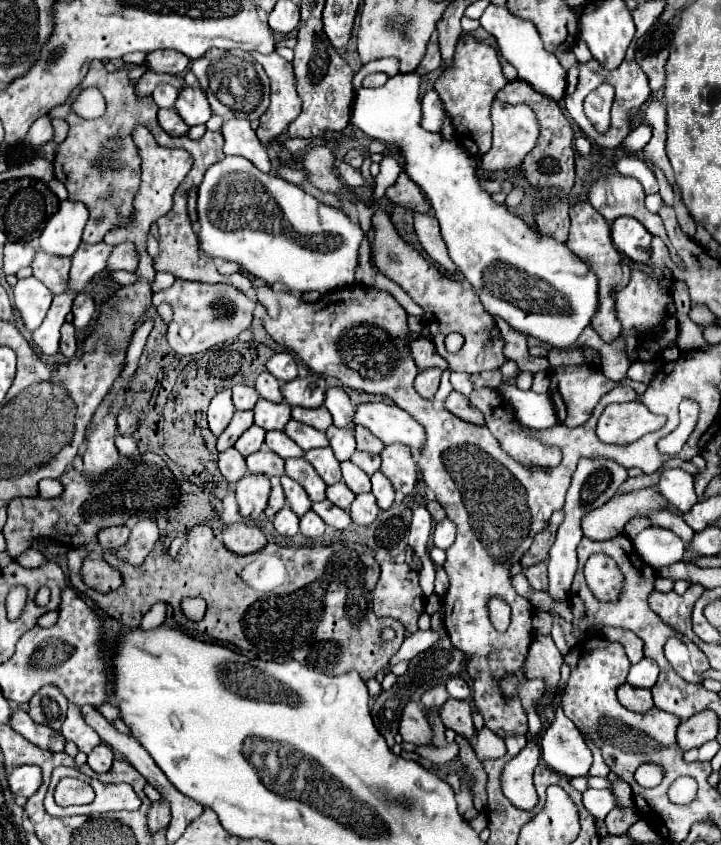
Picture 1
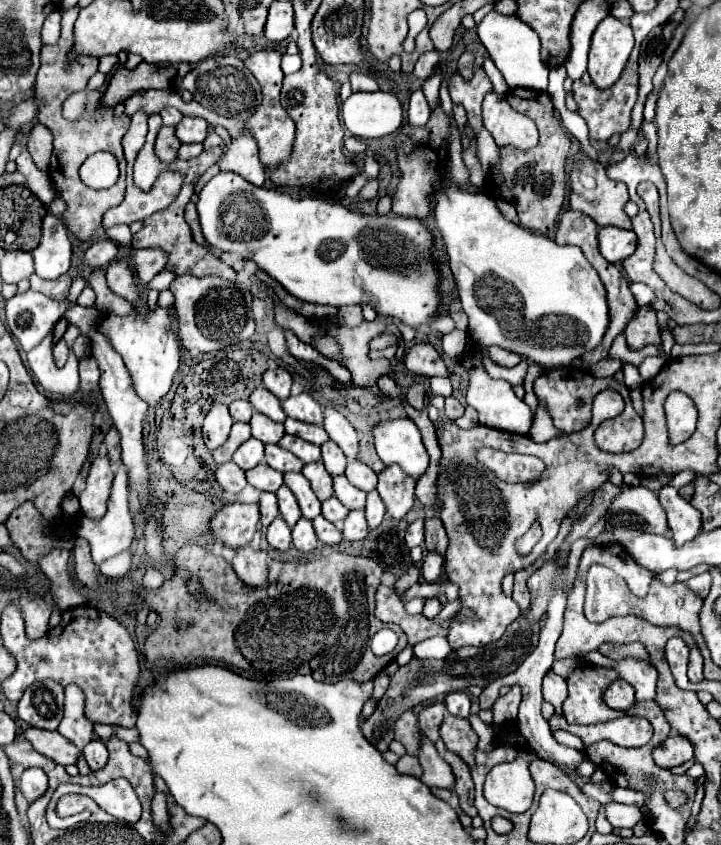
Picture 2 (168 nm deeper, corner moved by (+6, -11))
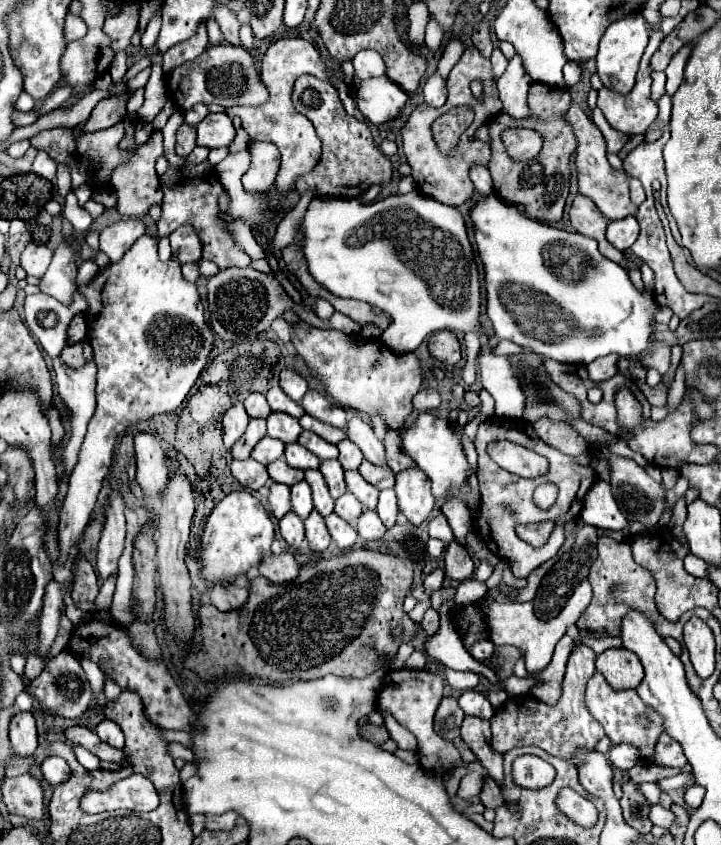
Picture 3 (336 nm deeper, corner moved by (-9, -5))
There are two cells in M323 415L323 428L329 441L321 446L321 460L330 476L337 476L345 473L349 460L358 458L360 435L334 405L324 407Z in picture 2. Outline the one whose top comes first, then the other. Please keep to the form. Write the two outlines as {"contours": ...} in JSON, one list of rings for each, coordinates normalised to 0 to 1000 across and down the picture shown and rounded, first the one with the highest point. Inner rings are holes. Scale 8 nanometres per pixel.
{"contours":[[[[463,479],[449,482],[448,491],[448,507],[455,512],[456,521],[466,524],[484,544],[497,542],[499,515],[487,503],[485,497],[467,486]]],[[[460,521],[445,528],[445,544],[449,547],[452,557],[458,563],[467,563],[479,560],[484,543],[480,542],[472,529],[466,528]]]]}

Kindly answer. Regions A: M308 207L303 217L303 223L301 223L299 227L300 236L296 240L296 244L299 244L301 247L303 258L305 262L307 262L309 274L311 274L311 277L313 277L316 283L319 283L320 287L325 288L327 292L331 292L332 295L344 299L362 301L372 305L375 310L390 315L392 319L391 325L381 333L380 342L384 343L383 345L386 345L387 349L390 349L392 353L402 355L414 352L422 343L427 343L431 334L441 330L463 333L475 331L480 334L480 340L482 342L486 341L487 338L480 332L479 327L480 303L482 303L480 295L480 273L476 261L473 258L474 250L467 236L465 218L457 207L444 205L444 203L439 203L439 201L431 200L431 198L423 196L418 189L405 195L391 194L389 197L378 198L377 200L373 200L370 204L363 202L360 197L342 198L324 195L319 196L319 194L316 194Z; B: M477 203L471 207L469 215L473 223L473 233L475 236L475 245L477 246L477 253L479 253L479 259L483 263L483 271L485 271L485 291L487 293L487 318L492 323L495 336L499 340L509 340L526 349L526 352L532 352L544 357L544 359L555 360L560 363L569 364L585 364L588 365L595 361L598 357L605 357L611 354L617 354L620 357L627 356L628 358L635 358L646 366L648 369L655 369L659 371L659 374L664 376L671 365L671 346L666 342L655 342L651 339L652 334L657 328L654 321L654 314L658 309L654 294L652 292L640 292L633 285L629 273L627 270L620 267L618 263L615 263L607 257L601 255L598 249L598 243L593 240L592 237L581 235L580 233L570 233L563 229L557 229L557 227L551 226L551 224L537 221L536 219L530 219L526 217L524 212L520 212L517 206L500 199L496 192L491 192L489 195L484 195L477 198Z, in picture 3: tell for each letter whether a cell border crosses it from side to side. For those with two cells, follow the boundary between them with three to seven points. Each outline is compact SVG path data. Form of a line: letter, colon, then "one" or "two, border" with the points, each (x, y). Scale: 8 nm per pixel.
A: one
B: one

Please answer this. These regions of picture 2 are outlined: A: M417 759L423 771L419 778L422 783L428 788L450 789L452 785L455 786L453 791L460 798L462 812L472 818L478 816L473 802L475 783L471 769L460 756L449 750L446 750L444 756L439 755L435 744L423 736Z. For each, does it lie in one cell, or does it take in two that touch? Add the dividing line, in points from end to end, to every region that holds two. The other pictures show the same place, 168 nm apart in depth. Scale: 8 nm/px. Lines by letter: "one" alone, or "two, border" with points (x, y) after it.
A: two, border (443, 756), (442, 758), (451, 768), (455, 785)

